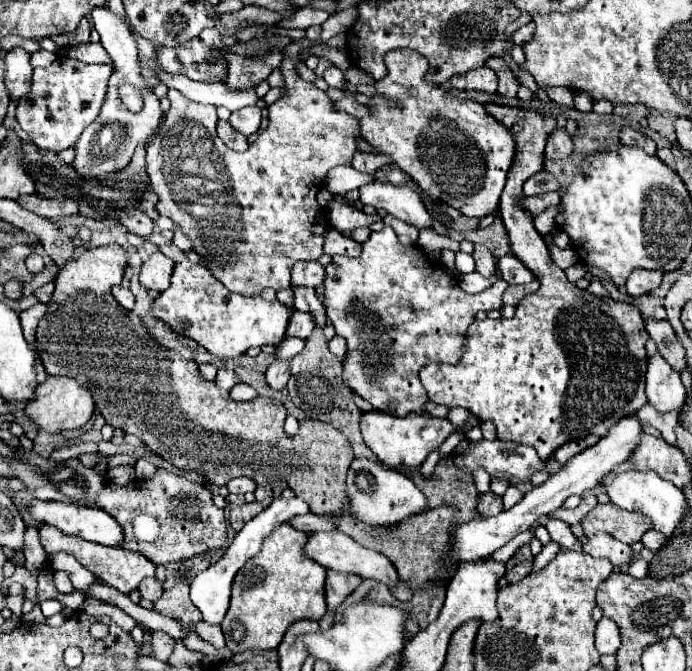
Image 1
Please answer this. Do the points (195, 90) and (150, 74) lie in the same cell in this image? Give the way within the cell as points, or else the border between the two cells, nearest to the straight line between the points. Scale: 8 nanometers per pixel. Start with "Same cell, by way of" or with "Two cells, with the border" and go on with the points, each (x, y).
Two cells, with the border (162, 82), (159, 79), (159, 75), (165, 72), (171, 75), (185, 75), (185, 77), (195, 81), (225, 83)

